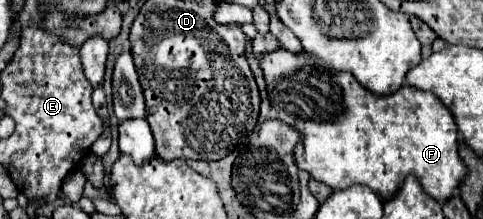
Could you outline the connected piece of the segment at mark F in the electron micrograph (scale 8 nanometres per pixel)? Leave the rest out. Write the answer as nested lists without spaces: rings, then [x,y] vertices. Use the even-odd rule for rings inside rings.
[[[282,47],[264,53],[260,67],[278,121],[302,135],[294,147],[294,161],[312,179],[336,191],[356,183],[368,185],[378,197],[388,199],[406,175],[414,175],[438,201],[456,193],[464,175],[464,163],[458,157],[458,129],[452,113],[434,93],[402,85],[390,95],[376,95],[364,89],[352,73],[334,71],[306,51],[290,53]]]

